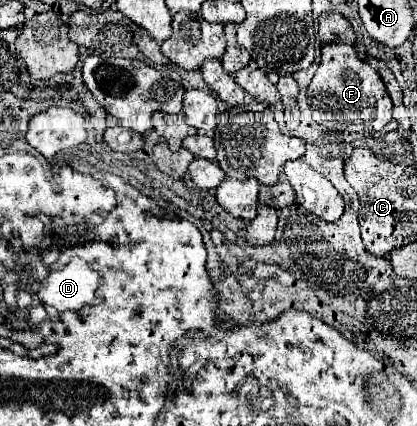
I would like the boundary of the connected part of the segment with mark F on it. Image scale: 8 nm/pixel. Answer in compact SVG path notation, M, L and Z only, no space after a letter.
M325 44L323 46L319 68L307 88L307 102L313 112L313 120L317 124L329 130L339 130L339 132L379 132L383 126L389 124L391 106L393 106L381 76L365 60L359 60L357 52L349 44Z

